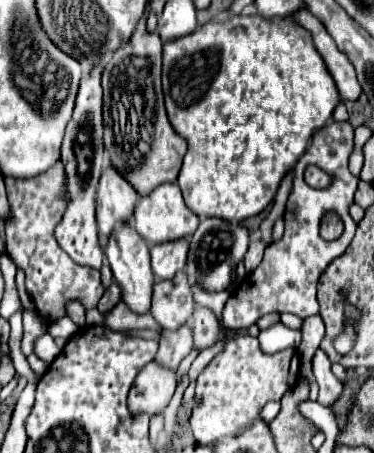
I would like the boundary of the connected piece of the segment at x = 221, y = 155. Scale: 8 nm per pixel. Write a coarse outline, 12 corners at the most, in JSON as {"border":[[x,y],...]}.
{"border":[[294,18],[164,42],[186,206],[260,214],[340,102]]}

